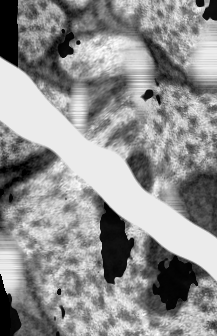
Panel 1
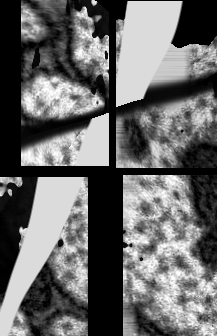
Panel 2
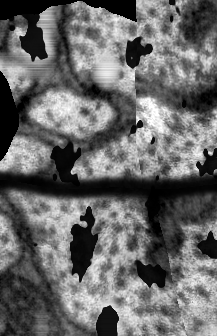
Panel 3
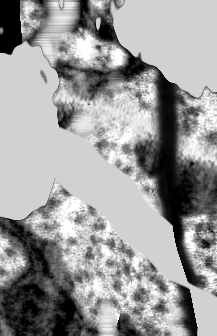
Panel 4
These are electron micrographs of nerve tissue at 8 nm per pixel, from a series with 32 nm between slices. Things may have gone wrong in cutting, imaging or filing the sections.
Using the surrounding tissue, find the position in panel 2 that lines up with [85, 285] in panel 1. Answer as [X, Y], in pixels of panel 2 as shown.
[131, 233]

